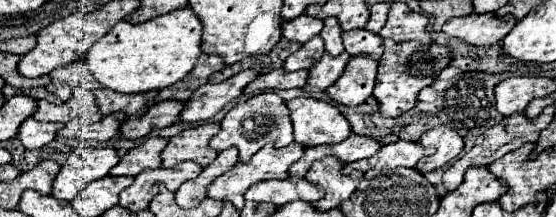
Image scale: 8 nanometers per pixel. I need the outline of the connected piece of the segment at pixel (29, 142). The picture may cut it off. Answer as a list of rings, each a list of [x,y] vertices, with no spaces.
[[[26,119],[22,125],[20,125],[20,131],[18,131],[18,139],[22,141],[22,145],[26,149],[40,149],[44,145],[48,145],[50,141],[56,139],[56,133],[62,129],[64,125],[60,123],[40,123],[36,119]]]

